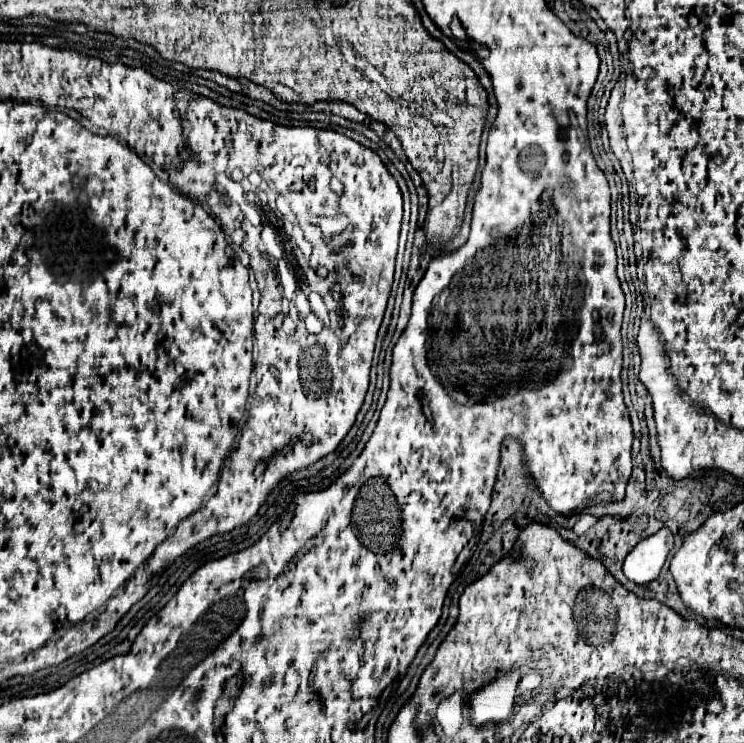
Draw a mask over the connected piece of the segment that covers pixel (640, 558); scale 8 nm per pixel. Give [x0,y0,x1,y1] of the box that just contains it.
[624,526,674,586]

